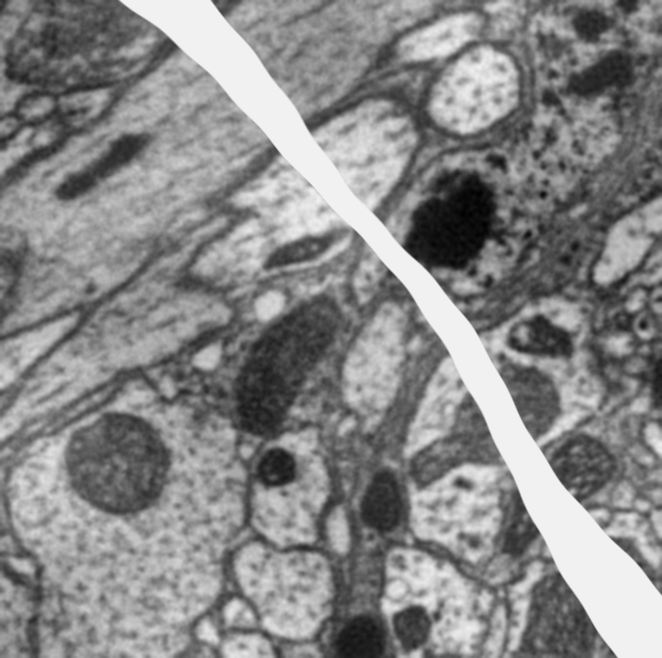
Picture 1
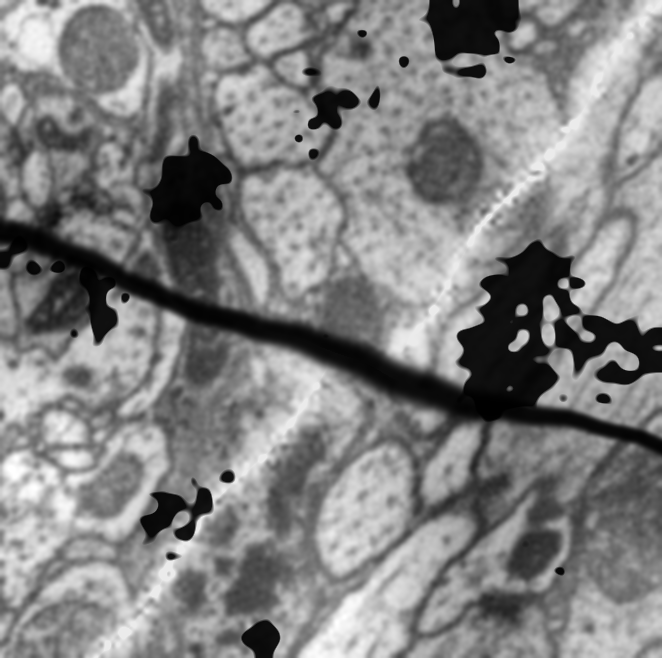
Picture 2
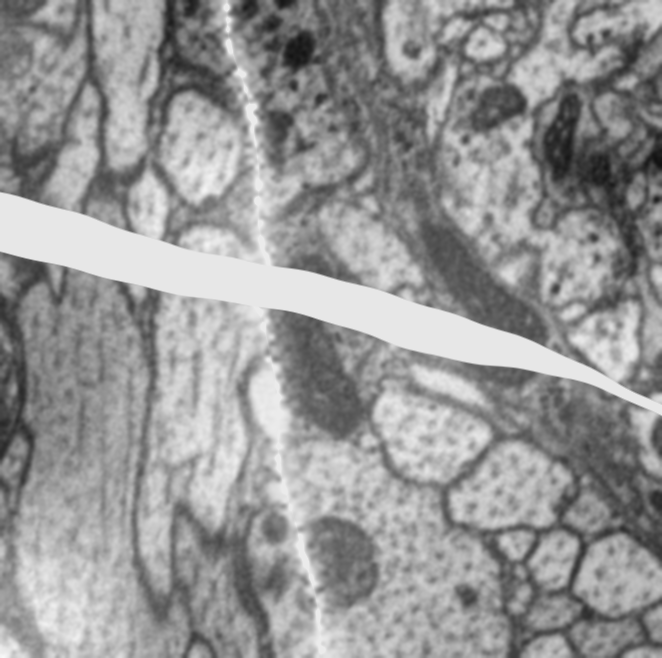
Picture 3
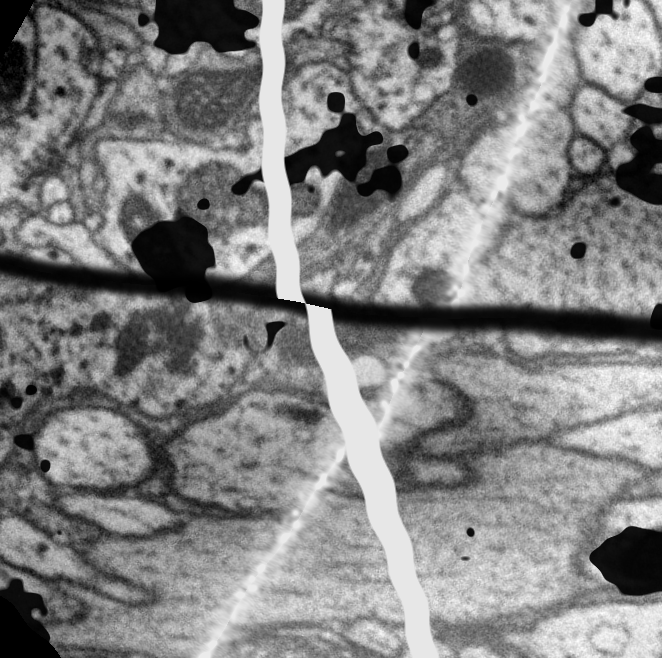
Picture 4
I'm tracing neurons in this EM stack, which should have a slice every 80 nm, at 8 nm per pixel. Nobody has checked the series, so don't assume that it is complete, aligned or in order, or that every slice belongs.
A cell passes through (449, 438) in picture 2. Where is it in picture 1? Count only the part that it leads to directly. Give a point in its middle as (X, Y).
(444, 38)

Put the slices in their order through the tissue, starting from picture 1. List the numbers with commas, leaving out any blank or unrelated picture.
1, 4, 3, 2

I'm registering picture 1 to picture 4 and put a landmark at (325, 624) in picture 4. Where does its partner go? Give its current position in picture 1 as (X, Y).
(120, 96)

